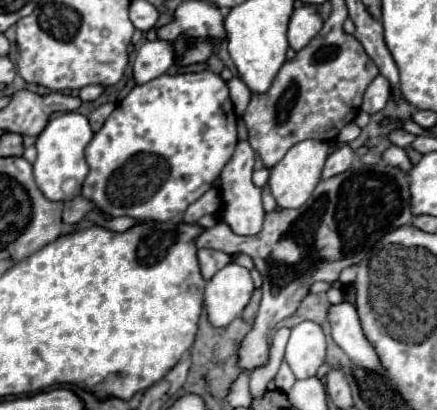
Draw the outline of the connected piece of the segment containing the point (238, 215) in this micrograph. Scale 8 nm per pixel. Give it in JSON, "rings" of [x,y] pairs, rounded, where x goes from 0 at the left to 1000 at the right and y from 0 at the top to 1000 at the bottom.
{"rings":[[[547,344],[538,378],[515,402],[515,412],[501,432],[506,539],[515,549],[524,549],[538,573],[551,573],[551,578],[588,573],[602,559],[602,534],[606,534],[606,515],[602,515],[602,495],[597,495],[602,461],[579,451],[579,437],[574,437],[579,432],[579,402],[584,402],[584,368],[574,363],[574,354],[565,344]]]}

